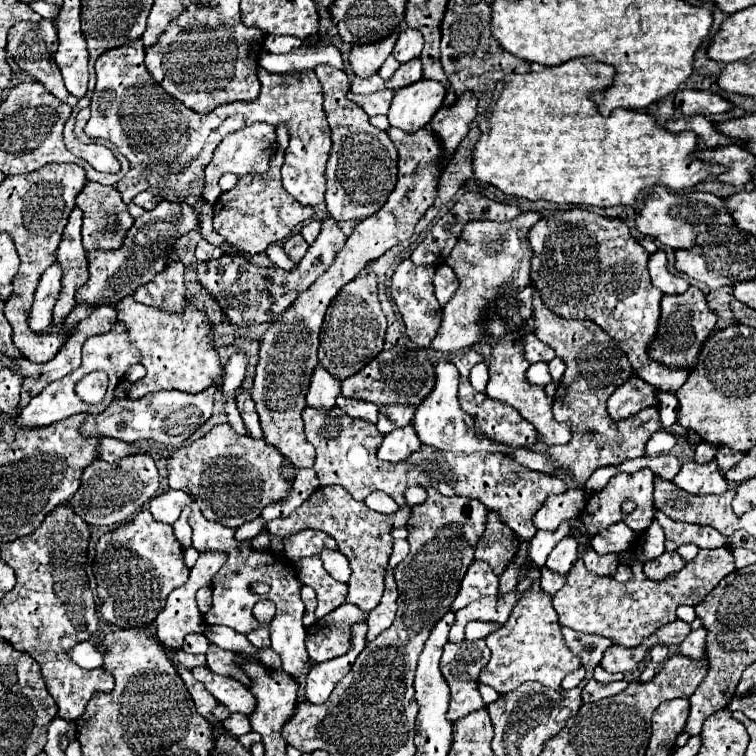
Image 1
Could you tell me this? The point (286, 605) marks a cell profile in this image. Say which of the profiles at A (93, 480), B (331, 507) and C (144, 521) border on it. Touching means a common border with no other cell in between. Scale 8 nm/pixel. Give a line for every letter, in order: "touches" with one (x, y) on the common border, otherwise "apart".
A: touches (150, 499)
B: touches (275, 552)
C: touches (155, 519)

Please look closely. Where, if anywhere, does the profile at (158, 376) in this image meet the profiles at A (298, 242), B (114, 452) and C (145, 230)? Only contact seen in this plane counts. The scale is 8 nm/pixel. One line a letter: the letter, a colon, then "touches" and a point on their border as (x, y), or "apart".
A: apart
B: apart
C: touches (122, 299)

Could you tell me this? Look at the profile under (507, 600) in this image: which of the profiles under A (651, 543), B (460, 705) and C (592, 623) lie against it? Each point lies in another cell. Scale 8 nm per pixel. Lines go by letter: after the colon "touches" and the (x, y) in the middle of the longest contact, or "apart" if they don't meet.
A: apart
B: touches (455, 642)
C: apart

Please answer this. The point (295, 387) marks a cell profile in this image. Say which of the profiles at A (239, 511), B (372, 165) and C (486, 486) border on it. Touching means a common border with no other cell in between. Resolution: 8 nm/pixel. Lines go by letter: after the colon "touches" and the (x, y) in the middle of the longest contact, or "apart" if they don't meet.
A: touches (278, 450)
B: touches (397, 176)
C: touches (305, 436)

